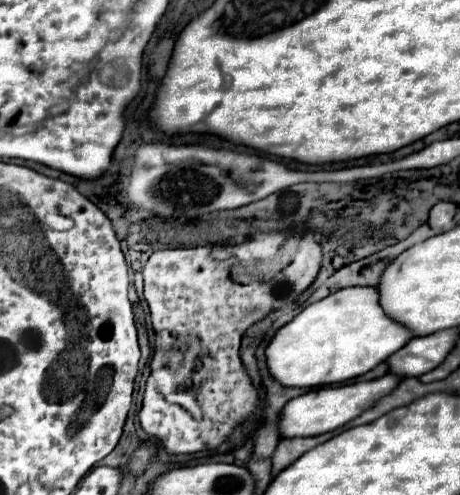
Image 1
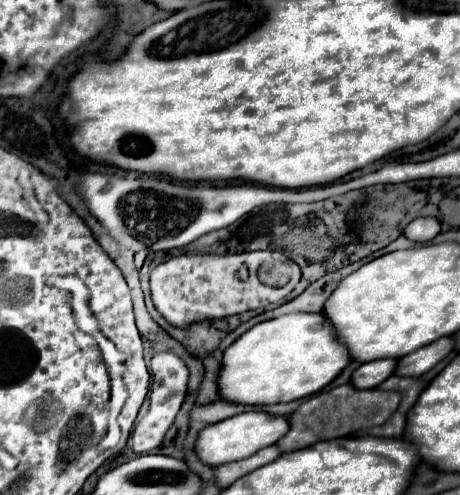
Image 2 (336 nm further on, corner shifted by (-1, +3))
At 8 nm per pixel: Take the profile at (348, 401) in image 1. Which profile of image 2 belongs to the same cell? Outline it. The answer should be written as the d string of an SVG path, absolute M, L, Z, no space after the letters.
M262 410L242 412L218 424L206 426L196 440L196 454L200 456L202 462L212 464L212 466L236 462L236 460L256 454L260 448L276 444L276 440L280 440L280 436L284 436L286 430L288 430L288 416L276 416L276 414L268 414Z

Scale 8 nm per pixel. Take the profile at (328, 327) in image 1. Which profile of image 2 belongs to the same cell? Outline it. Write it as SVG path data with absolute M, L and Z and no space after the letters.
M292 312L260 322L224 352L218 376L220 396L240 404L278 404L312 396L352 362L322 312Z

